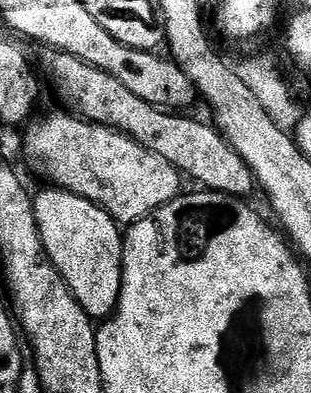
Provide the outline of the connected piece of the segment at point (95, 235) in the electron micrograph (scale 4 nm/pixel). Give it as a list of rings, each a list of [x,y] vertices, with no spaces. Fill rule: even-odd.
[[[60,187],[34,195],[36,224],[45,254],[63,276],[77,302],[95,320],[110,317],[121,295],[124,235],[120,225],[101,206]]]

